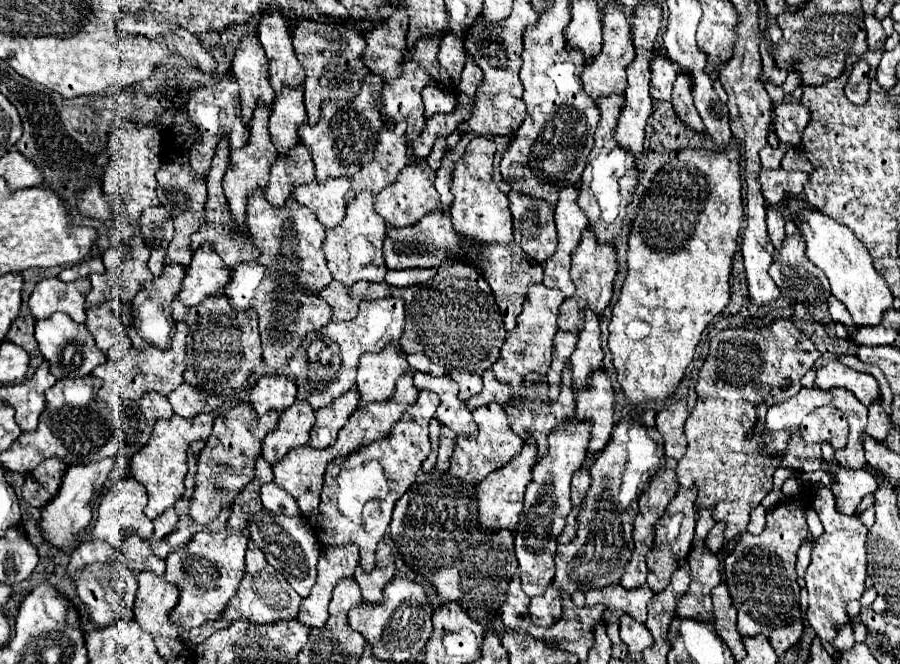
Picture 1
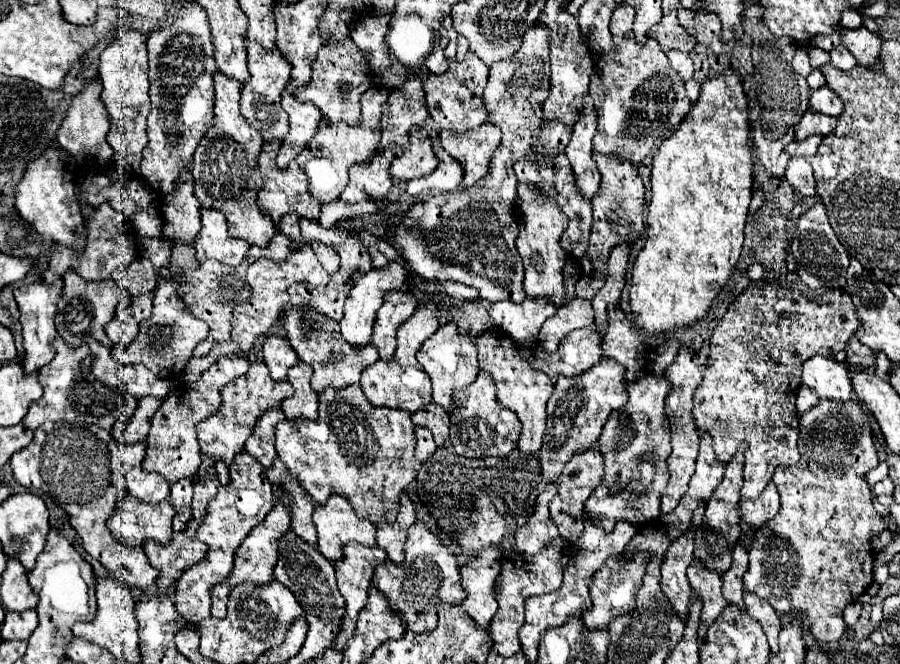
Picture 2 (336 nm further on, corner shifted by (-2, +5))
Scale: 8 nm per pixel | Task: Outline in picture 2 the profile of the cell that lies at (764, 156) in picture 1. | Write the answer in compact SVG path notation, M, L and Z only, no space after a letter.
M806 111L804 117L800 119L800 123L796 125L796 141L808 139L812 135L830 135L836 129L836 119L828 117L828 115L818 115L816 111Z

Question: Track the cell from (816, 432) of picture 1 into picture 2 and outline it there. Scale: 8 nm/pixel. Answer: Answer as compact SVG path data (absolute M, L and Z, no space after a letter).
M852 399L850 403L818 403L816 407L812 407L810 411L806 411L800 417L800 437L798 437L798 449L800 449L800 461L798 465L788 465L788 467L778 467L774 471L772 483L776 485L778 493L780 493L780 511L776 513L776 523L768 523L768 529L772 531L772 535L768 535L768 531L760 531L752 537L748 555L750 555L750 565L748 571L744 575L744 589L750 593L756 593L758 597L766 599L778 617L786 617L786 615L804 615L808 619L810 625L810 635L818 641L818 643L832 643L838 641L844 633L846 633L846 625L842 621L842 609L848 603L854 603L872 583L872 559L874 559L874 551L870 549L870 537L880 533L884 529L884 519L878 515L878 511L872 505L872 491L870 485L864 481L864 473L868 473L870 469L874 469L878 465L878 455L876 455L876 447L872 441L872 429L868 423L868 415L862 409L862 405Z

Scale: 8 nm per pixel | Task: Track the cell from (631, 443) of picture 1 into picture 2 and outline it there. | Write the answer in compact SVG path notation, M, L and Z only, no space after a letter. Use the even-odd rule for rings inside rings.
M644 375L626 389L628 403L610 413L598 439L598 451L604 457L604 479L584 503L590 523L604 531L612 531L618 521L638 525L656 519L660 515L660 497L668 483L666 459L670 455L670 423L665 413L665 399L670 383L666 383L664 377ZM612 483L624 485L624 489L610 493Z

